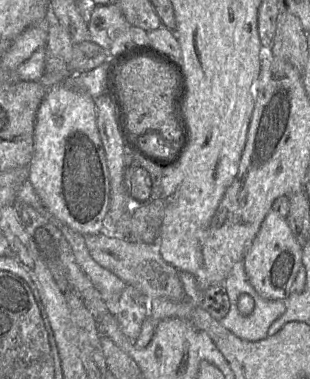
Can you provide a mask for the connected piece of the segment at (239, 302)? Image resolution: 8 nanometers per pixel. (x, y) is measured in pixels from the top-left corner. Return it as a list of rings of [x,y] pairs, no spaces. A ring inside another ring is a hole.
[[[244,260],[237,262],[223,282],[229,298],[229,311],[219,322],[237,337],[247,341],[265,339],[271,324],[286,310],[284,300],[267,300],[262,298],[251,285],[244,267]]]

